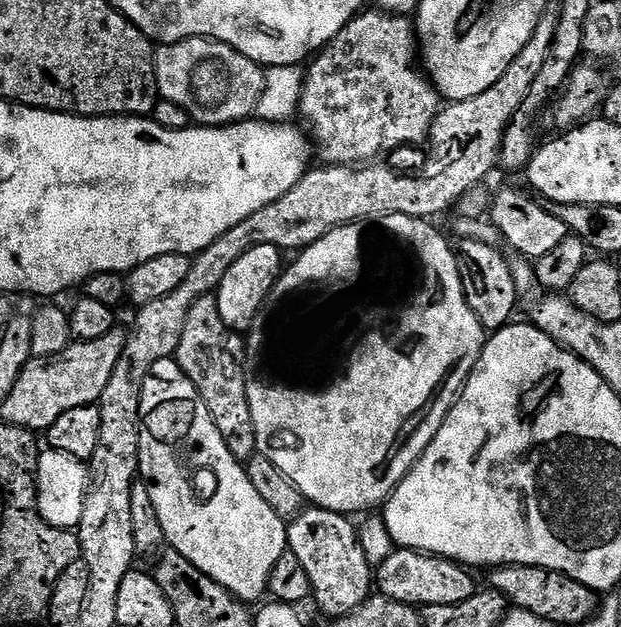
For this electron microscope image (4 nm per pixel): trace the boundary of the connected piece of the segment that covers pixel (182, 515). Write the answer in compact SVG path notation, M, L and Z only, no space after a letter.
M176 360L170 361L169 375L161 378L154 384L154 394L146 393L143 398L143 417L139 422L137 432L137 464L139 467L140 481L144 482L147 492L151 494L151 504L155 504L155 512L159 516L159 524L163 524L163 532L165 533L165 541L172 549L176 550L182 558L189 561L189 565L194 566L199 572L203 572L211 580L219 583L224 590L228 590L235 598L244 600L246 603L253 604L253 601L267 590L269 573L272 572L275 564L287 552L289 545L289 532L287 529L286 519L281 519L279 515L273 511L273 506L257 491L255 483L249 479L249 474L244 470L242 463L227 448L227 444L223 440L223 436L219 436L219 428L215 428L215 420L211 420L211 412L207 412L207 404L203 404L203 400L199 396L199 392L195 388L195 384L191 384L191 380L186 378L181 371L180 364Z

